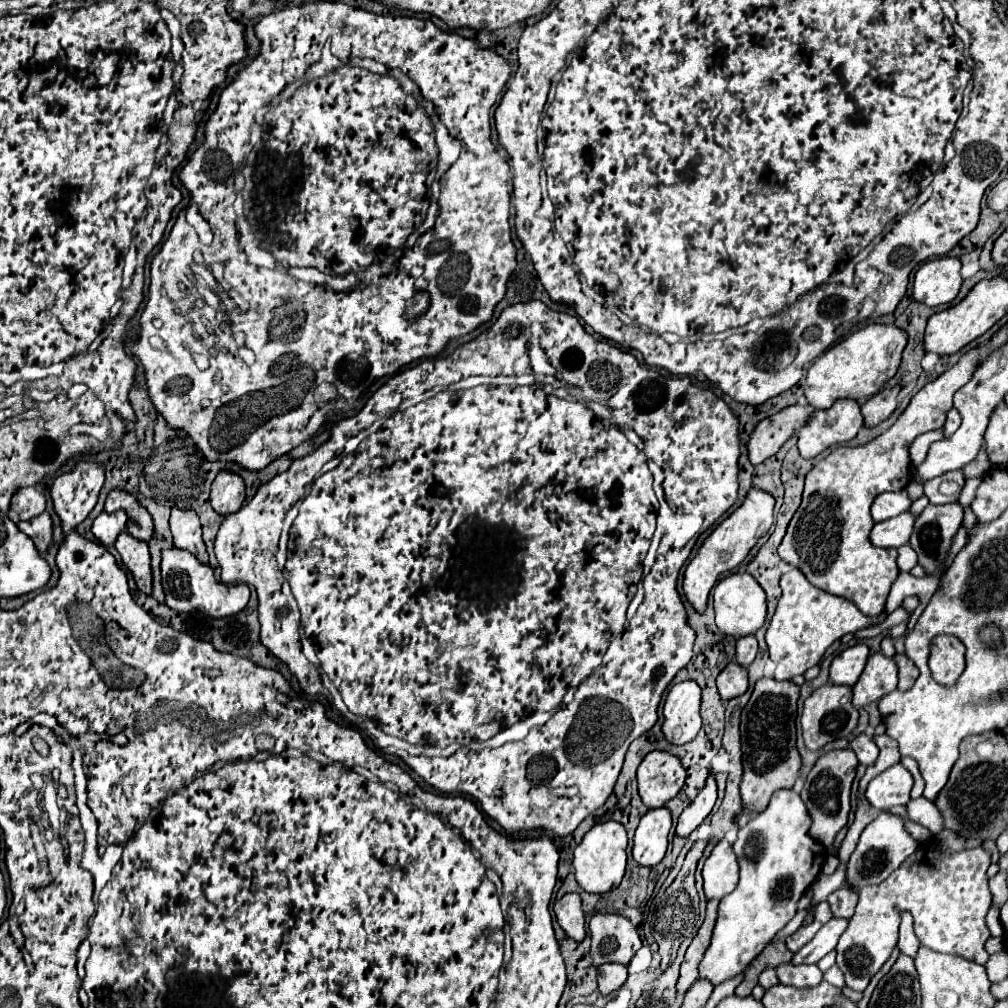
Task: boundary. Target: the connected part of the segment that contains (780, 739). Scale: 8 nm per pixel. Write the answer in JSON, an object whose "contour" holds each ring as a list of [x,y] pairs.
{"contour":[[[761,678],[755,684],[751,700],[741,712],[741,746],[743,746],[743,778],[741,800],[743,816],[761,812],[769,804],[773,792],[781,788],[793,788],[801,772],[801,756],[797,750],[797,698],[799,686],[793,682],[777,682],[773,678]]]}

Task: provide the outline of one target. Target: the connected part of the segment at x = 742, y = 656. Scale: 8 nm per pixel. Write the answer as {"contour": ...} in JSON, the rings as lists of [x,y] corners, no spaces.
{"contour":[[[743,636],[737,640],[737,654],[735,654],[735,660],[737,664],[741,664],[743,668],[747,668],[755,656],[757,656],[757,638],[755,636]]]}

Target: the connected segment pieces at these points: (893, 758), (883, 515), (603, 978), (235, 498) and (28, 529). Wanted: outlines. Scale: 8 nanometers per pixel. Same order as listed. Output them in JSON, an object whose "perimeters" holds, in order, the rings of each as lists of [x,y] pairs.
{"perimeters":[[[[883,734],[883,736],[875,736],[875,742],[877,742],[877,746],[879,746],[881,752],[879,752],[879,758],[875,760],[875,764],[867,766],[867,772],[865,772],[865,776],[861,778],[861,782],[865,782],[865,786],[867,786],[877,774],[881,774],[883,770],[887,770],[889,766],[893,766],[893,764],[897,764],[897,762],[901,760],[897,742],[895,742],[893,738],[889,738],[887,734]]],[[[897,490],[897,492],[885,492],[879,494],[871,506],[871,516],[873,522],[883,522],[889,518],[899,516],[901,512],[907,512],[911,508],[911,498],[907,490]]],[[[609,962],[609,964],[599,966],[597,970],[599,970],[599,992],[605,996],[619,990],[623,982],[627,980],[627,966],[623,964]]],[[[219,472],[219,476],[213,480],[209,502],[213,510],[221,516],[235,514],[245,502],[243,480],[233,472]]],[[[41,512],[39,516],[31,518],[29,522],[23,522],[23,520],[17,522],[17,528],[35,542],[35,548],[41,554],[47,552],[47,546],[51,542],[51,532],[53,532],[53,524],[51,524],[51,518],[47,512]]]]}

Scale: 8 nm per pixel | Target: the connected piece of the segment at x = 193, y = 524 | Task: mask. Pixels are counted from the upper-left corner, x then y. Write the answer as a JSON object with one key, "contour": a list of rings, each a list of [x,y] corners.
{"contour":[[[177,506],[171,508],[171,534],[177,548],[185,548],[193,552],[203,564],[207,564],[207,548],[201,538],[199,516],[193,510],[181,510]]]}

